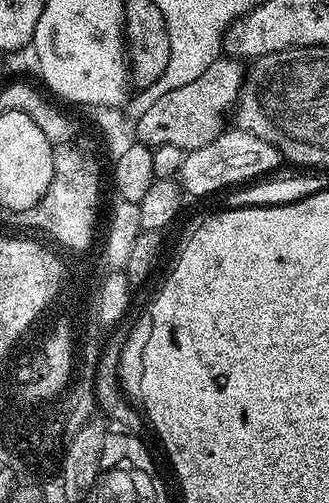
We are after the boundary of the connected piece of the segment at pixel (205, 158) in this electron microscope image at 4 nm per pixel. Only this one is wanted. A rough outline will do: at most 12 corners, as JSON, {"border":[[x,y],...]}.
{"border":[[225,129],[184,155],[178,181],[196,198],[273,173],[280,151]]}

